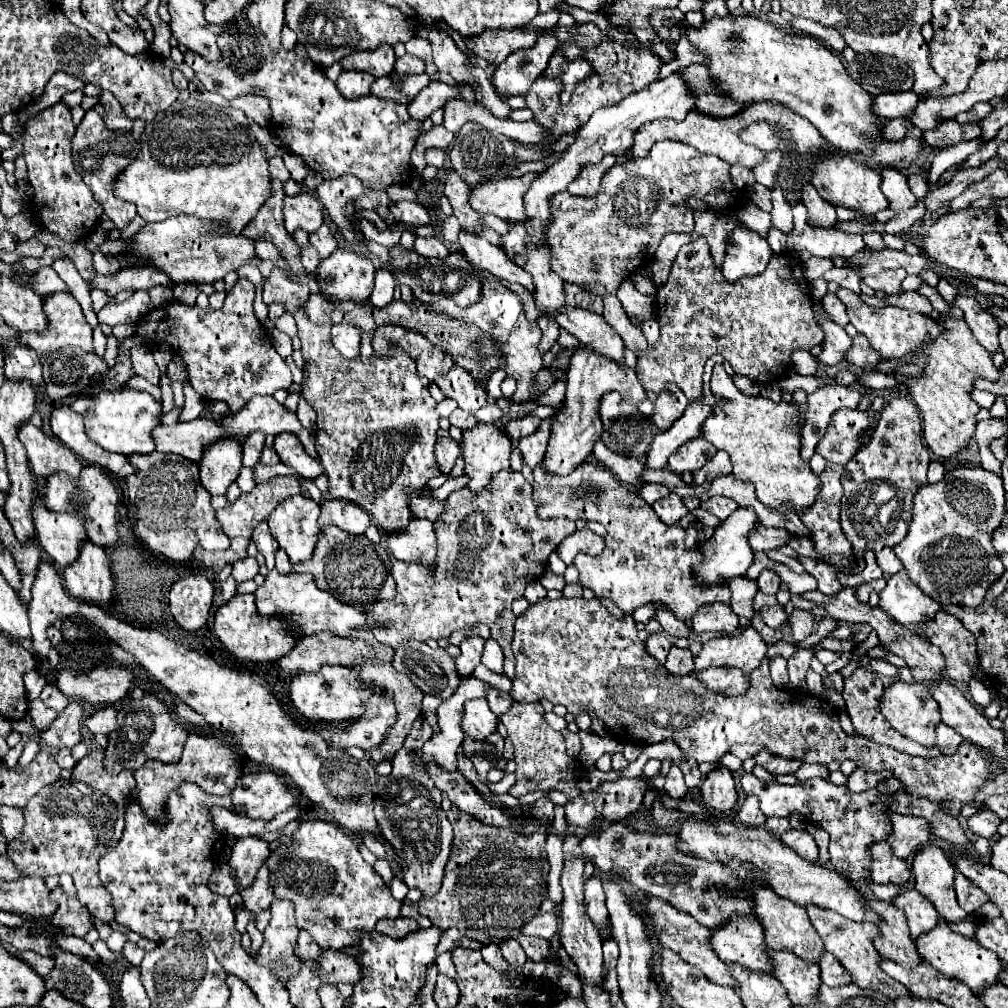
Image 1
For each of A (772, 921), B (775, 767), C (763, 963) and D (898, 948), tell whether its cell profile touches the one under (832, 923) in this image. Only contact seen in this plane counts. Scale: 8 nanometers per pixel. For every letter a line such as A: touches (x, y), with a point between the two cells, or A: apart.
A: touches (815, 929)
B: apart
C: apart
D: touches (875, 944)

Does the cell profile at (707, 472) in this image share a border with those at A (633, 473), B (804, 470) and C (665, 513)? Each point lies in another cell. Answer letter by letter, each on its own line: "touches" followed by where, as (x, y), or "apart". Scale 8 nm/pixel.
A: apart
B: touches (729, 458)
C: apart

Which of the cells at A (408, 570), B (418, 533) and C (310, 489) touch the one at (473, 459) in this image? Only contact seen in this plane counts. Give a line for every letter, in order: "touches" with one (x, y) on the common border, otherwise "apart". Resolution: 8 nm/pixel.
A: touches (488, 485)
B: apart
C: apart

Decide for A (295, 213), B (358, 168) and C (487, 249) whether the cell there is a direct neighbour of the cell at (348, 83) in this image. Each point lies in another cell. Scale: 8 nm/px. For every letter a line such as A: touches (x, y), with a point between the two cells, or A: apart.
A: apart
B: touches (348, 97)
C: apart

